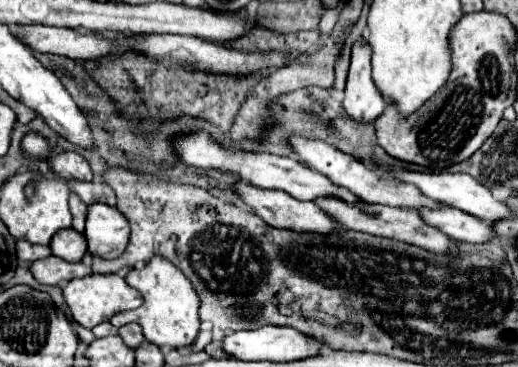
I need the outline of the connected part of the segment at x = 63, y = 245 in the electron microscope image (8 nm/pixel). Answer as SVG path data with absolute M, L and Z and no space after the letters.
M60 229L50 241L52 255L68 261L78 263L86 253L86 237L74 229Z

